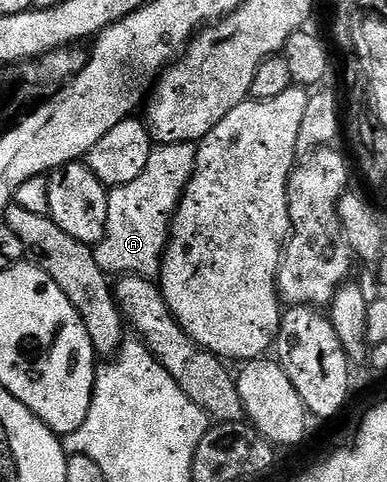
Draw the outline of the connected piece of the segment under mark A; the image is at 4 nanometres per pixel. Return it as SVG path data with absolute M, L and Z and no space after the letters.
M164 143L156 146L137 181L110 188L107 235L94 248L95 260L103 271L119 271L123 275L158 280L163 270L163 253L171 217L179 208L179 198L191 180L196 150L196 144L193 143Z

